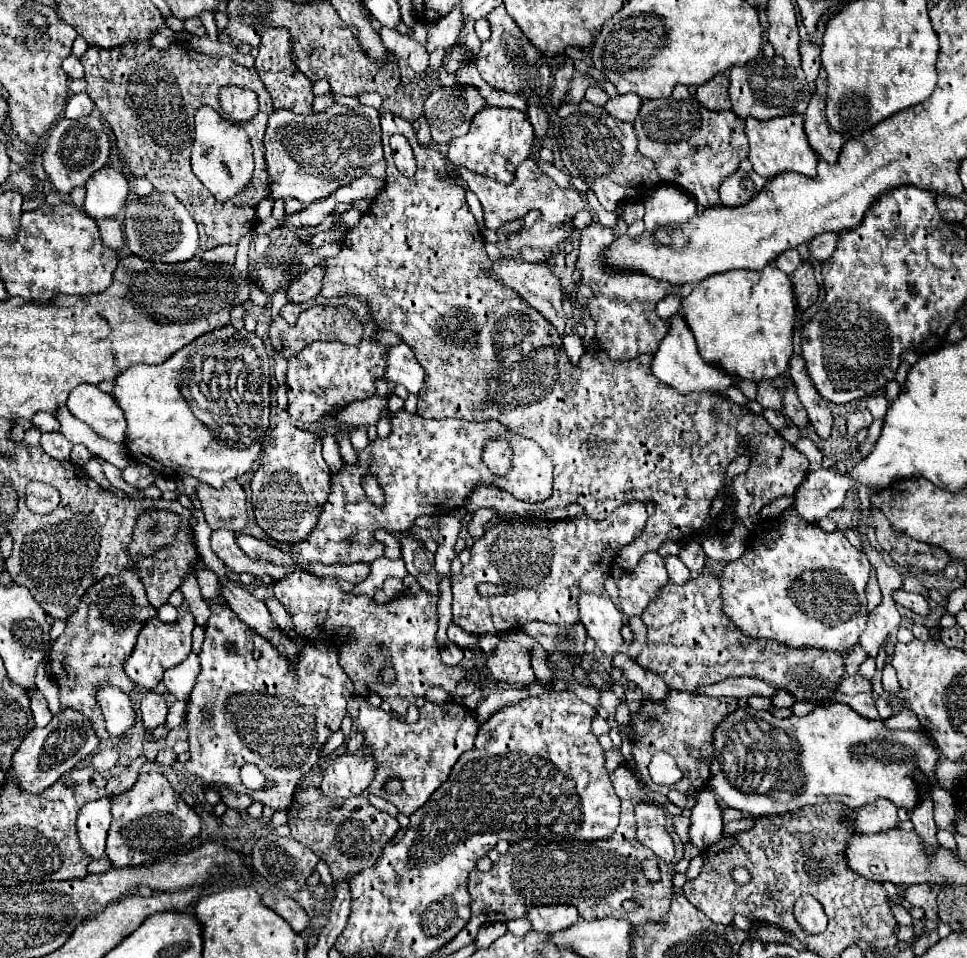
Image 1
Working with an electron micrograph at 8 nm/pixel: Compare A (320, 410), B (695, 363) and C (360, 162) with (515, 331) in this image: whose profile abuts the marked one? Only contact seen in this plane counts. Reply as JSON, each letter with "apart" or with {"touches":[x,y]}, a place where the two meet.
{"A":{"touches":[369,310]},"B":{"touches":[673,387]},"C":{"touches":[380,134]}}

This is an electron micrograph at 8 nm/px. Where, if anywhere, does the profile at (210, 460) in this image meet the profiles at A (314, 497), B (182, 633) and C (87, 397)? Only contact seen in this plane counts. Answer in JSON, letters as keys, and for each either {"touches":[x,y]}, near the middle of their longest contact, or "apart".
{"A":{"touches":[263,443]},"B":"apart","C":{"touches":[123,415]}}

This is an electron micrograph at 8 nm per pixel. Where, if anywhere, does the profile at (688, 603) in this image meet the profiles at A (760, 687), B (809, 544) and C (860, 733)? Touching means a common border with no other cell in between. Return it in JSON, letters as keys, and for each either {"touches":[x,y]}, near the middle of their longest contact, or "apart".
{"A":{"touches":[739,676]},"B":{"touches":[764,638]},"C":{"touches":[824,704]}}

